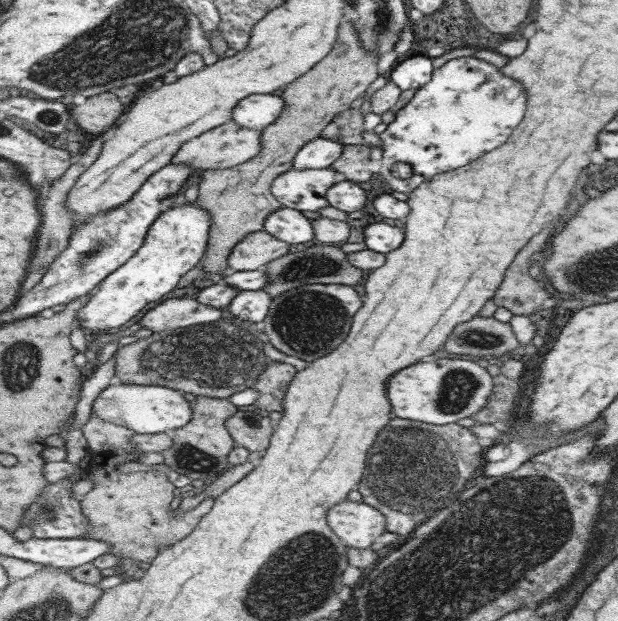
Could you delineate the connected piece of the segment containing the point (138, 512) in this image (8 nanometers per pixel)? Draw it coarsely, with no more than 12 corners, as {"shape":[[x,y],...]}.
{"shape":[[94,412],[83,427],[94,489],[80,501],[111,554],[152,564],[216,498],[170,513],[164,473],[126,474],[131,429]]}

